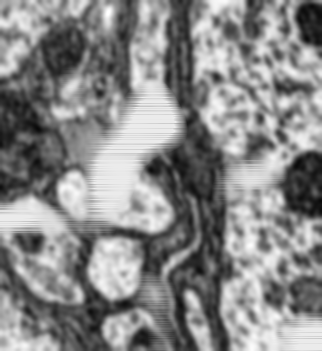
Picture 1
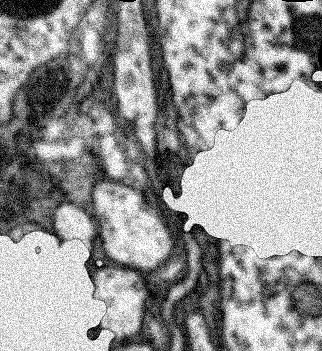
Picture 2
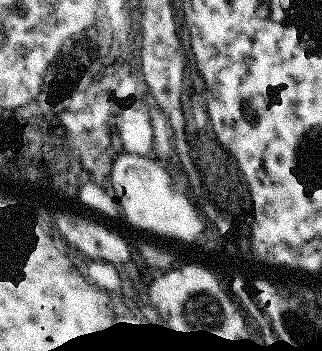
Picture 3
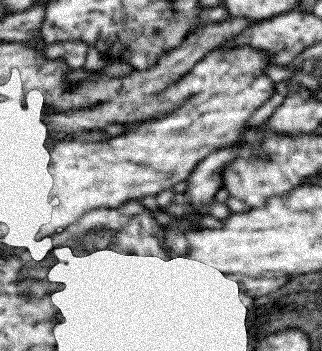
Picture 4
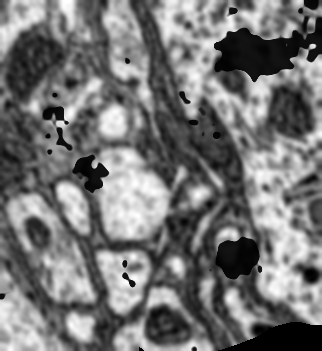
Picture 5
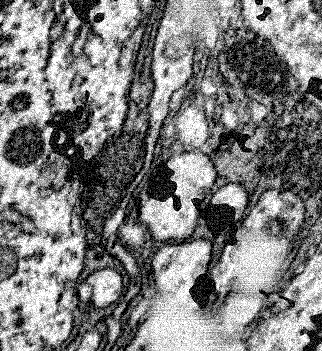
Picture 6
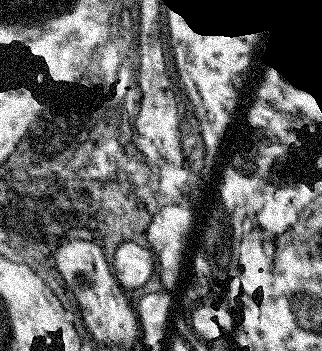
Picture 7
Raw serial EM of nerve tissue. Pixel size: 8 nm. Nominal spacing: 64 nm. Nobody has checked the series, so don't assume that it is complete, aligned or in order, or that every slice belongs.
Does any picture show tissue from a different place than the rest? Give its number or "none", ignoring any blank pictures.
4

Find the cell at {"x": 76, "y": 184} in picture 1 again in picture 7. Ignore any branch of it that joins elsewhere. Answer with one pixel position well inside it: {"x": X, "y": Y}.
{"x": 132, "y": 265}

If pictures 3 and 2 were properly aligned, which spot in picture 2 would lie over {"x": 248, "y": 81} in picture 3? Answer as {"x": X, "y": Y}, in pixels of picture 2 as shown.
{"x": 226, "y": 123}

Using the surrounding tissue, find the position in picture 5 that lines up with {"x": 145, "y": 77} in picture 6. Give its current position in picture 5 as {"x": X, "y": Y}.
{"x": 159, "y": 73}

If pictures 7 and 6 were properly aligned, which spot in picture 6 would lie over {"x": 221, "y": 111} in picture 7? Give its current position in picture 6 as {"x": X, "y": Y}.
{"x": 106, "y": 59}

